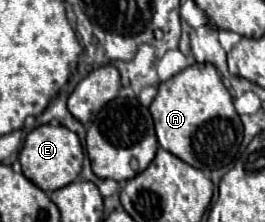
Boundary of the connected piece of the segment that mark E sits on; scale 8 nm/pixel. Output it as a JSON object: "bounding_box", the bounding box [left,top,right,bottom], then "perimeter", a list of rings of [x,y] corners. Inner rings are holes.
{"bounding_box":[19,124,83,192],"perimeter":[[[41,124],[35,130],[31,130],[25,138],[25,144],[19,152],[19,162],[23,168],[23,174],[37,184],[45,192],[53,192],[57,188],[63,188],[65,184],[79,178],[81,166],[83,166],[83,146],[75,132],[67,130],[61,124]]]}

